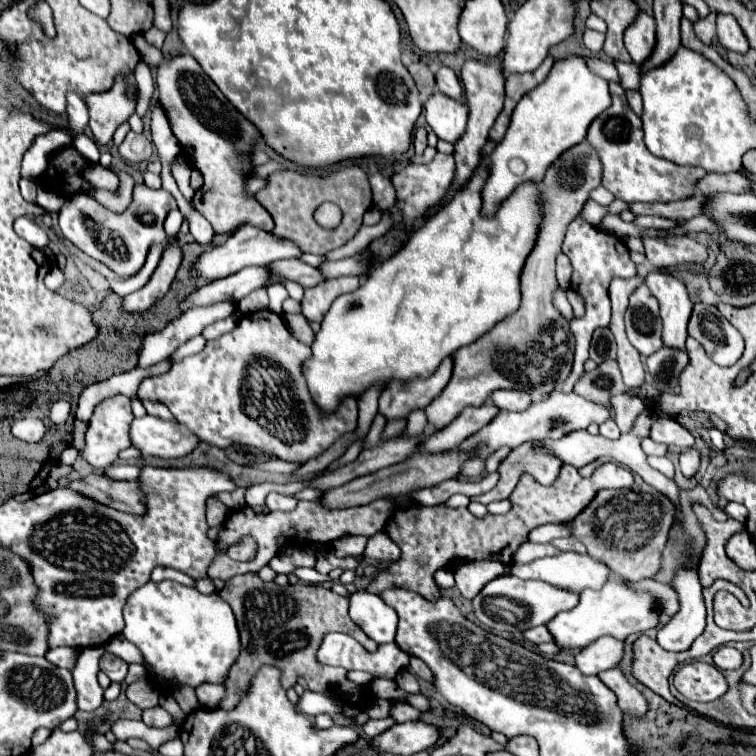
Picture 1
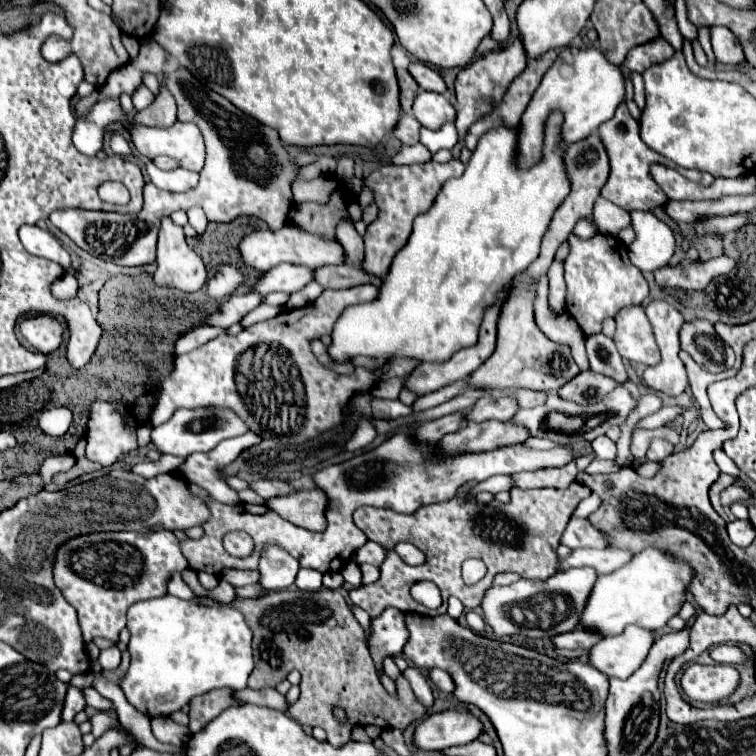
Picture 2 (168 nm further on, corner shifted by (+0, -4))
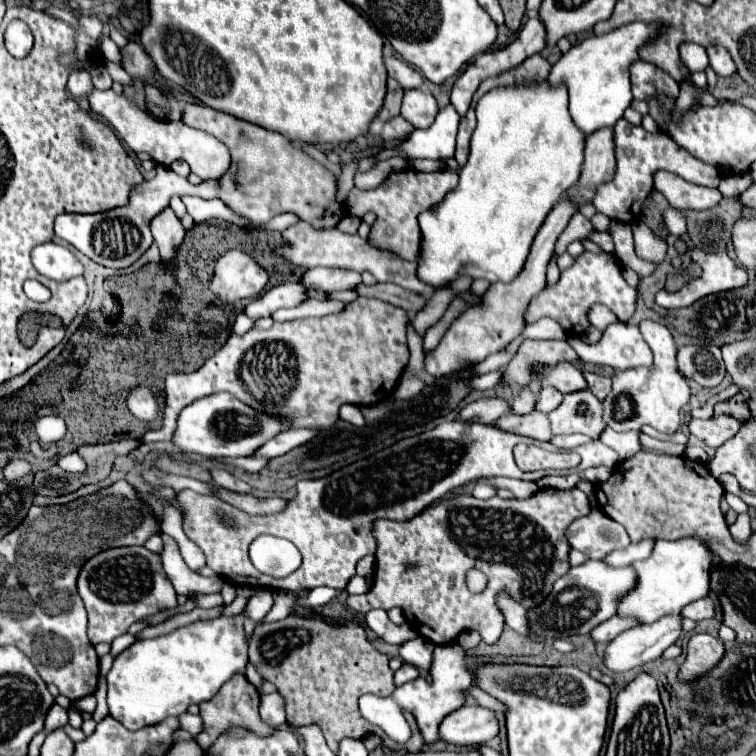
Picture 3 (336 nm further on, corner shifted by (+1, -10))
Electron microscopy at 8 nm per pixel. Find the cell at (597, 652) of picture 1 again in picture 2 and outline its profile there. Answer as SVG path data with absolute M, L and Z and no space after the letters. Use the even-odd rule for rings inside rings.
M628 625L620 635L608 635L590 649L590 665L608 677L626 679L646 659L652 643L650 629Z

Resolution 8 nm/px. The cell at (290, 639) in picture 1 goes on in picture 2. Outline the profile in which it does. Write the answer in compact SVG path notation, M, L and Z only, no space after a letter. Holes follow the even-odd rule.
M286 589L268 593L266 597L258 599L246 599L242 601L242 609L246 615L246 621L250 629L254 631L252 639L252 651L254 651L254 671L248 679L250 689L264 689L274 687L276 683L286 679L286 673L292 669L298 669L301 675L300 697L296 703L288 709L288 715L300 725L308 727L322 727L328 733L328 741L332 747L342 747L350 741L350 729L354 725L378 725L386 729L408 729L414 721L422 719L426 715L426 709L416 701L408 681L404 675L398 675L396 679L396 695L390 695L382 683L378 681L374 661L370 657L370 651L364 643L364 631L358 625L356 617L352 615L346 599L340 591L332 589L320 589L314 593L304 593L300 589ZM340 707L346 713L346 723L340 723L334 717L334 709Z

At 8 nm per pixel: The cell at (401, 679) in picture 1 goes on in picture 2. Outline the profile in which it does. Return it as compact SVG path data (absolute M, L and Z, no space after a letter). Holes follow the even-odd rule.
M408 667L408 669L404 671L404 677L408 677L416 699L418 699L426 709L430 709L430 707L434 705L434 695L432 695L432 687L430 687L428 675L426 675L422 669L418 669L418 667Z

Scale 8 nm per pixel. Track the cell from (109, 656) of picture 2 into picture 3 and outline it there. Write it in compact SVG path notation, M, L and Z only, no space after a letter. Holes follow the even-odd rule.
M121 635L121 637L117 637L113 643L111 643L111 655L113 657L117 657L117 653L121 653L123 649L127 649L131 643L135 641L135 637L133 635Z

